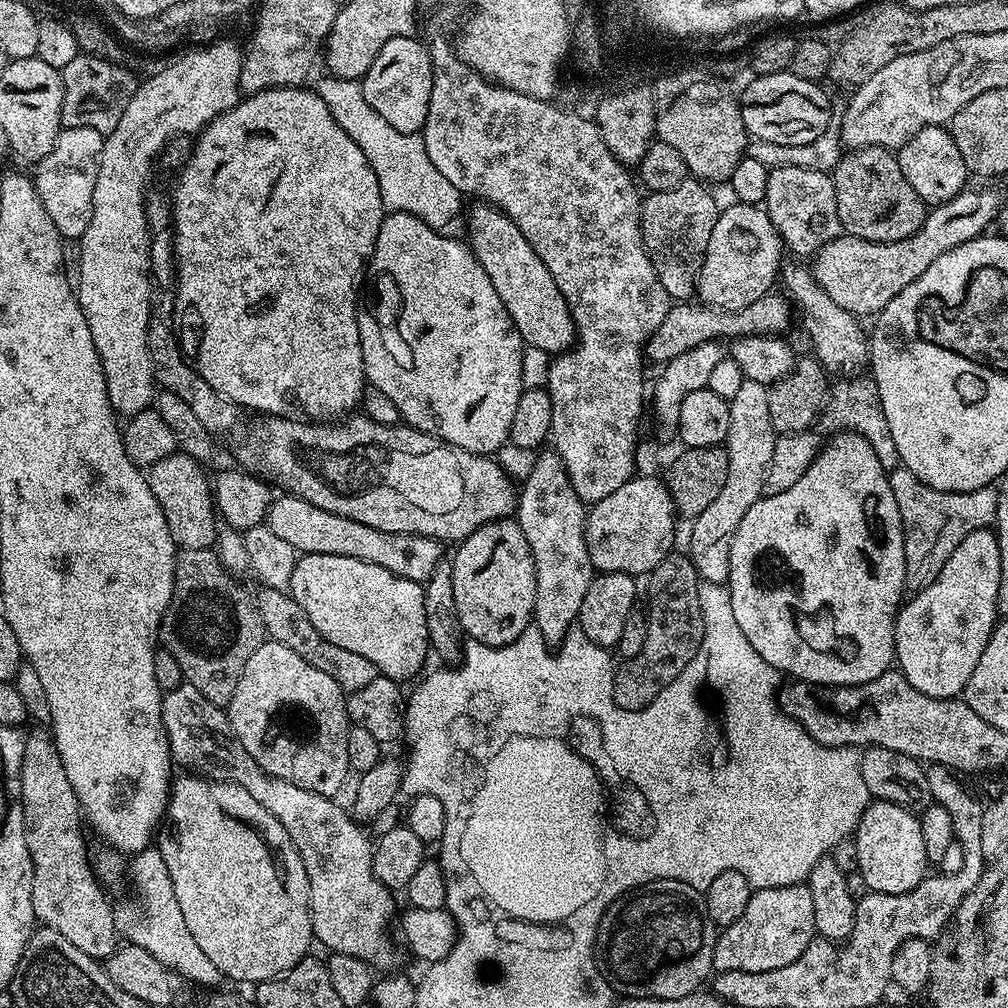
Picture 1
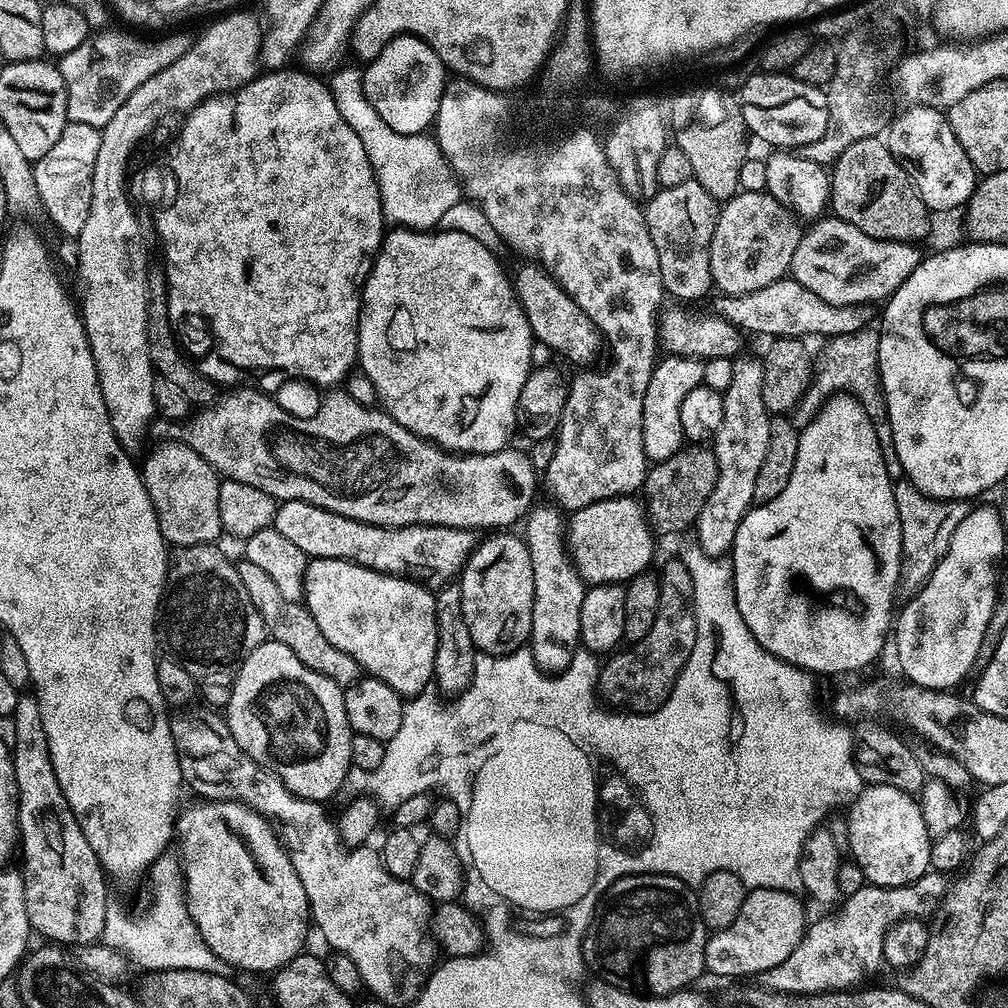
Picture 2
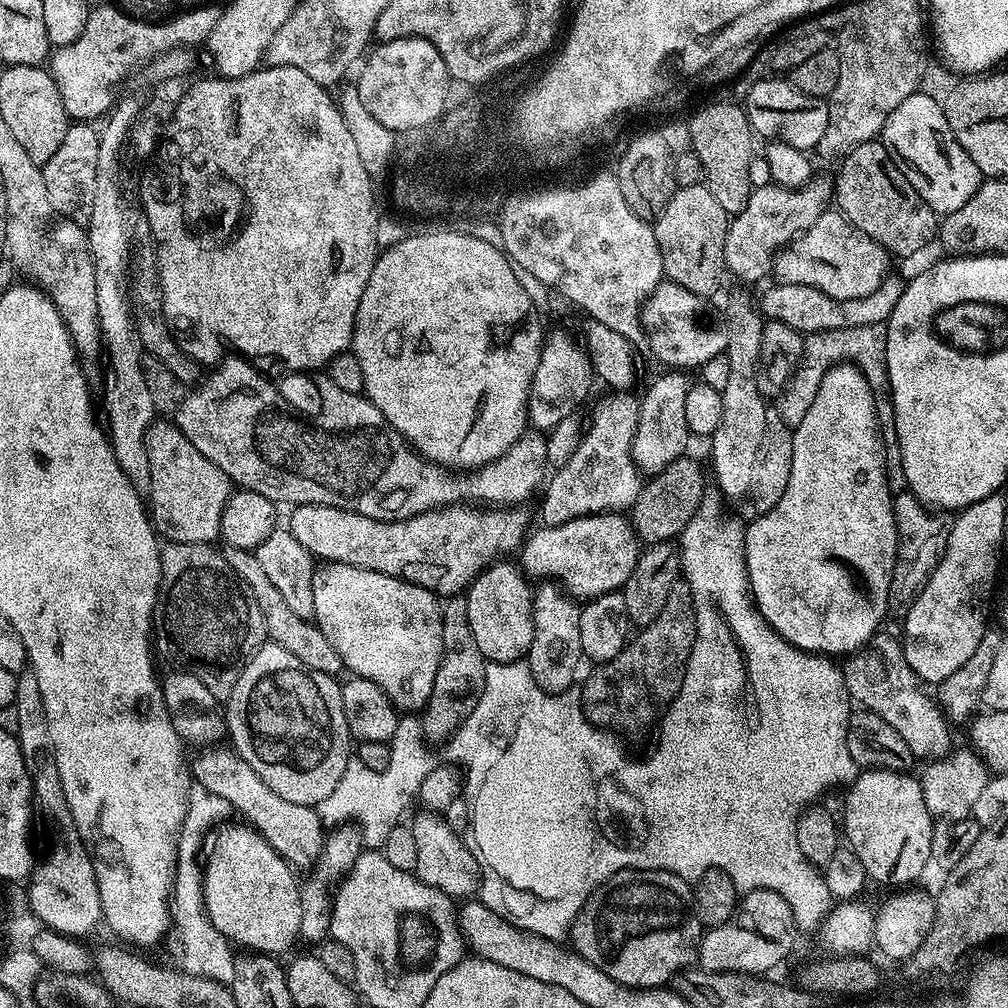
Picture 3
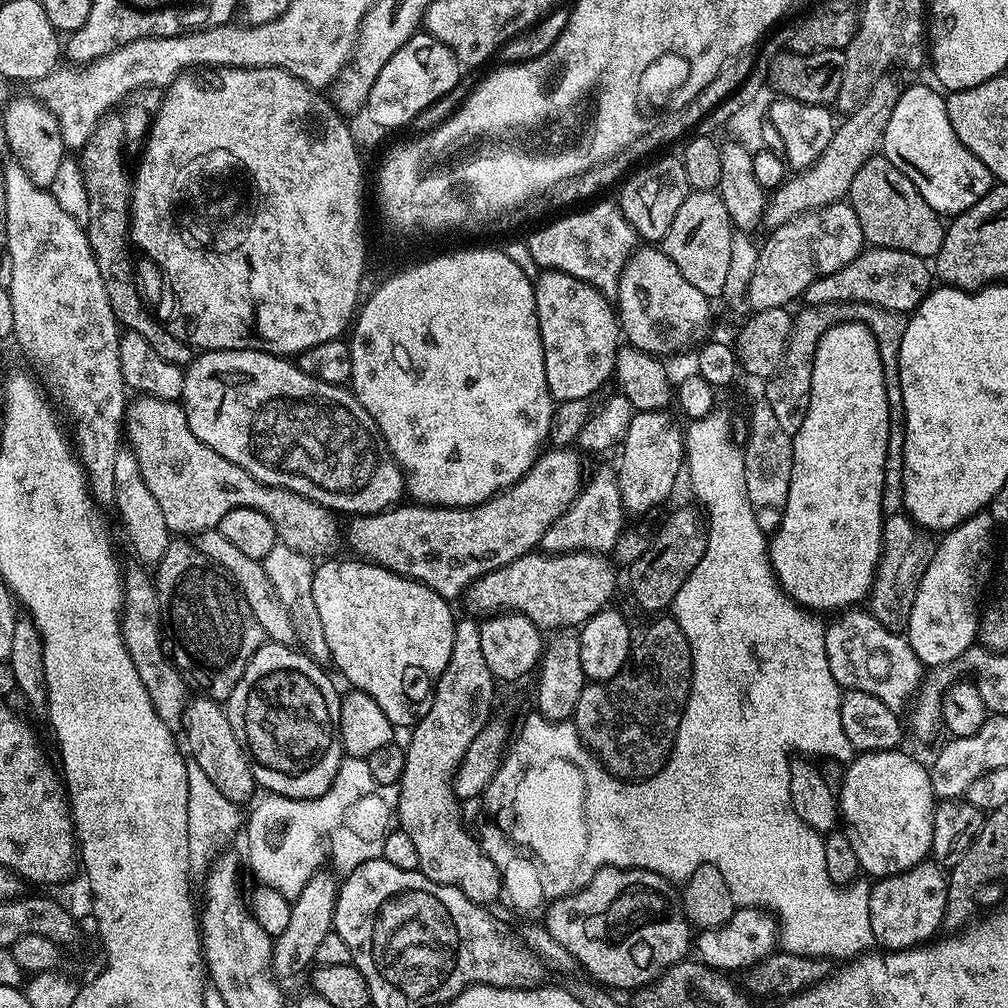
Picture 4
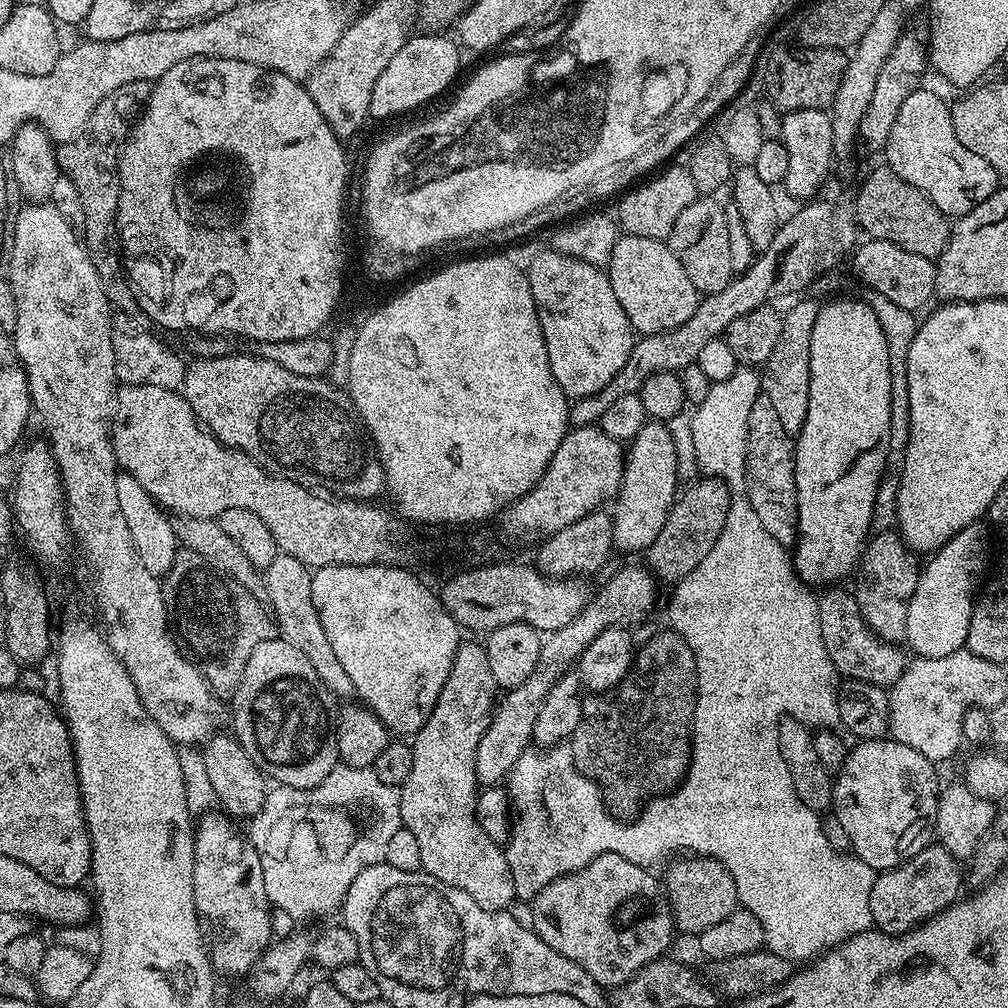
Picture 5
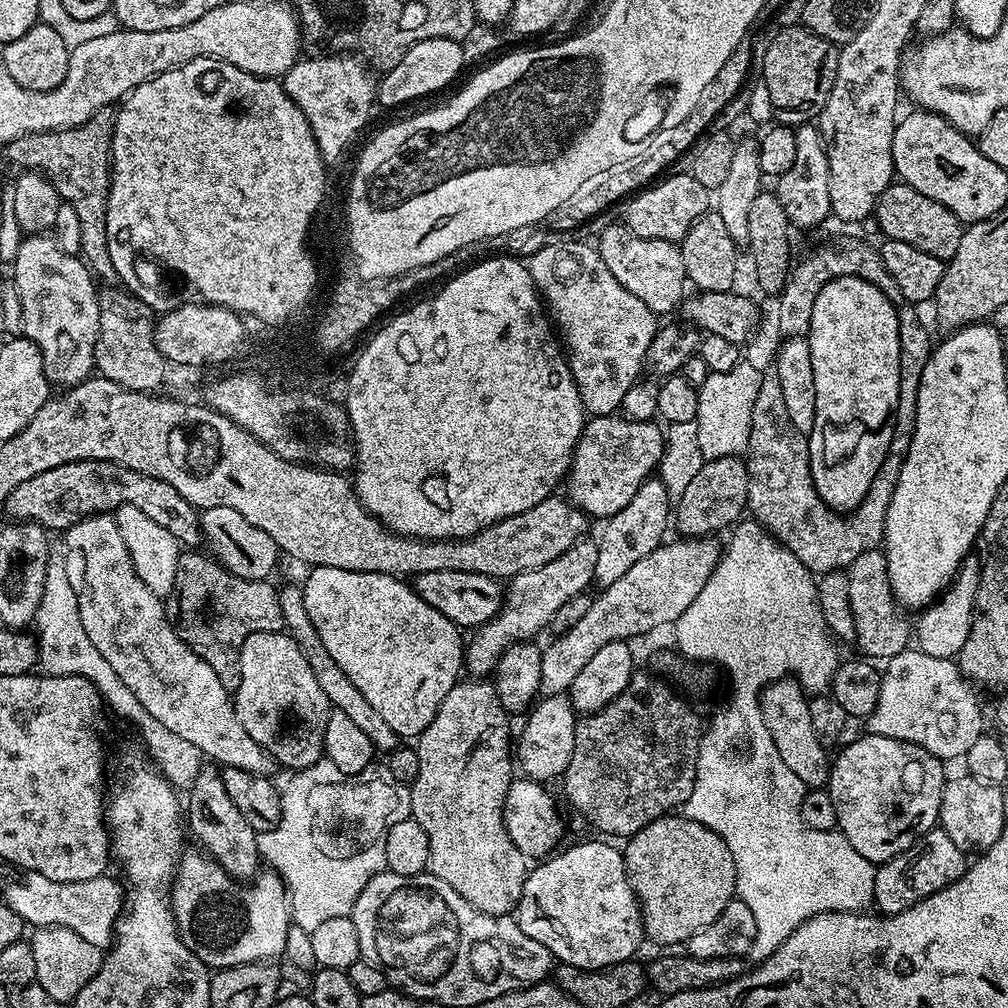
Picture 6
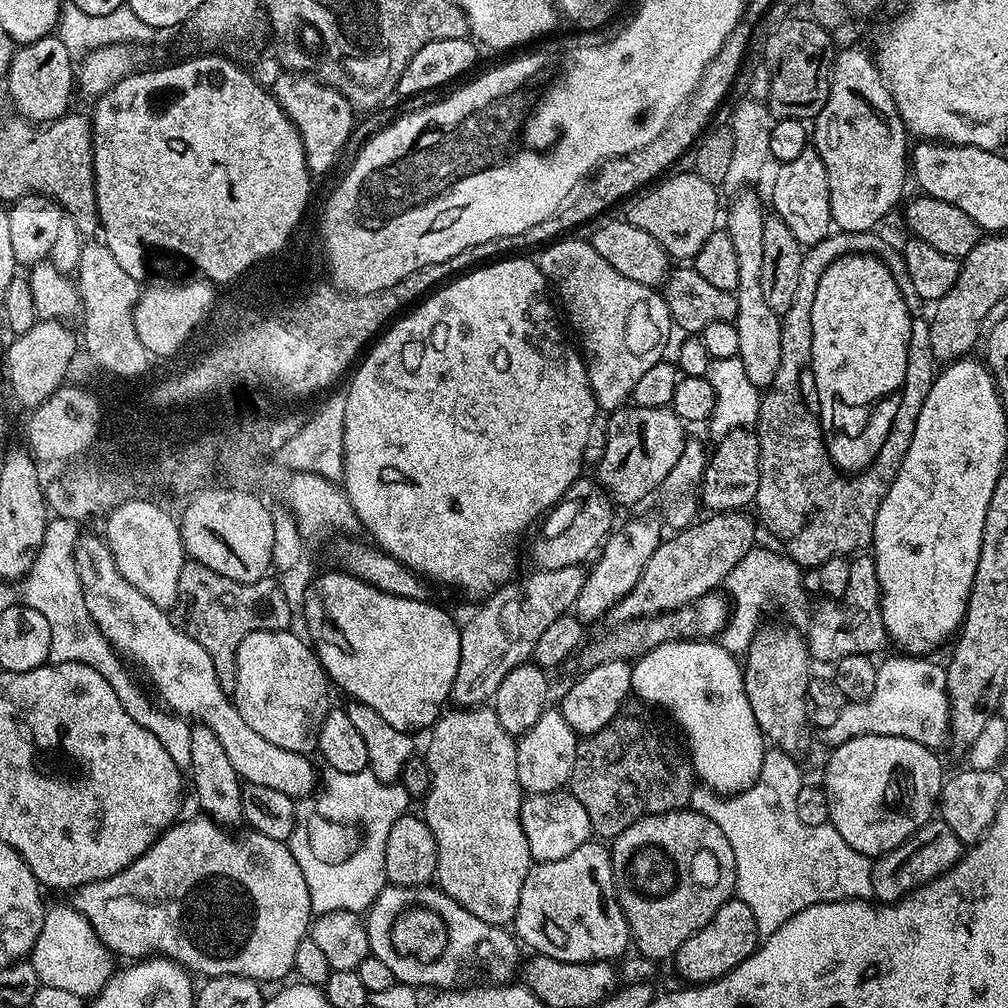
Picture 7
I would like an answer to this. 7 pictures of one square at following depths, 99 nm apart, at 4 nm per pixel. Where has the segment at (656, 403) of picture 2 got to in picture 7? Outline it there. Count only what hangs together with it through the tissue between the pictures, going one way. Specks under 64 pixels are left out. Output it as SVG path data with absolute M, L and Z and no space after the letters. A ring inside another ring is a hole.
M644 516L619 528L620 525L599 549L600 561L592 569L590 567L587 569L584 585L576 599L574 615L584 626L589 626L595 620L602 619L603 616L605 619L611 613L612 607L623 596L630 594L630 590L634 590L638 578L642 578L642 570L646 566L646 562L650 562L650 554L654 554L654 550L660 545L662 539L659 522L647 520Z

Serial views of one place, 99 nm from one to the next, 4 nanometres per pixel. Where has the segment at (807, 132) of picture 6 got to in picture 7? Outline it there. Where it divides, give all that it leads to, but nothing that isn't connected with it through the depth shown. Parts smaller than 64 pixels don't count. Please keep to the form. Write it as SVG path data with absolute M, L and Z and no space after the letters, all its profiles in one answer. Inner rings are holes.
M807 150L793 161L781 163L772 184L772 204L775 215L790 226L794 238L801 246L811 246L822 242L833 231L832 211L830 210L830 186L826 166L814 151Z

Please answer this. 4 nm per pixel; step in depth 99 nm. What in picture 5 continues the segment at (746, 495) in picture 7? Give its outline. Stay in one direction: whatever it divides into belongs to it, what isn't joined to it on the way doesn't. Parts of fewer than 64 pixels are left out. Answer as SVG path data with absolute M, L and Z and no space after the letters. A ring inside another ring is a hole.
M703 477L699 480L701 481L677 497L661 533L646 550L649 571L663 583L666 581L676 584L689 576L698 563L702 562L702 558L706 558L706 554L713 549L714 542L725 525L731 500L727 483L712 477Z

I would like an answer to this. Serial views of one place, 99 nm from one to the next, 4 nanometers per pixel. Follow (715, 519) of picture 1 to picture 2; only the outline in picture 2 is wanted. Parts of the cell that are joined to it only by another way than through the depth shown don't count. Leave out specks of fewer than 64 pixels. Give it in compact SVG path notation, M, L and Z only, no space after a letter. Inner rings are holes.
M737 355L733 359L734 375L730 386L726 386L722 393L722 426L718 426L714 437L717 484L694 525L700 538L699 549L717 558L731 553L734 534L738 534L742 518L753 507L754 478L758 478L762 458L766 458L766 446L770 446L770 413L766 410L766 402L762 402L764 362L759 355L744 355Z

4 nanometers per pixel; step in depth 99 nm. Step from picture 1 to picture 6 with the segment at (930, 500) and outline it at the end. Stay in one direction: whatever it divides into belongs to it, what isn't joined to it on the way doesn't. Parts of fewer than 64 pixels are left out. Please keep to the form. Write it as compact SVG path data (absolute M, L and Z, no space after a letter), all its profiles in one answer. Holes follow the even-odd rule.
M875 548L859 554L858 558L854 558L852 564L846 568L846 575L850 590L850 610L856 631L855 647L860 647L865 652L861 653L873 661L893 660L898 653L909 647L910 624L900 617L902 612L896 603L896 597L892 595L883 551Z

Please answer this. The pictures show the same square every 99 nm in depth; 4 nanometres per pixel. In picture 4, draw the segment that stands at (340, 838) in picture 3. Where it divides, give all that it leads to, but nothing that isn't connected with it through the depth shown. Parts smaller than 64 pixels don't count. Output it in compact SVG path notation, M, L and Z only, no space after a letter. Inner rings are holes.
M329 870L316 871L302 886L302 894L298 894L291 901L292 913L290 922L286 922L286 930L281 936L274 940L274 960L277 965L288 968L292 976L296 976L300 971L313 967L318 945L322 943L322 938L326 938L328 932L333 931L332 919L336 913L336 899L340 893L341 881L336 880L336 876Z

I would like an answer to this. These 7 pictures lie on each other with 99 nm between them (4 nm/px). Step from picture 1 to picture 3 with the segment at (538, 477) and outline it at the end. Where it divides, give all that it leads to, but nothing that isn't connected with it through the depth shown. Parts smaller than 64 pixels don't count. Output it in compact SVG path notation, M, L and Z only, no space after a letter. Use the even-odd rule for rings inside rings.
M544 584L535 589L532 598L532 621L534 634L528 647L526 663L532 680L538 682L543 692L564 694L576 680L576 671L580 668L582 653L578 638L578 622L581 605L569 598L555 585Z

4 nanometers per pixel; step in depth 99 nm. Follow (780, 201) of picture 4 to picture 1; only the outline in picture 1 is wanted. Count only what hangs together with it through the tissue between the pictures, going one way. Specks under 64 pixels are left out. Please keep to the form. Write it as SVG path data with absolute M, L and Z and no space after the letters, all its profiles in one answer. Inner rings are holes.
M732 202L728 209L721 211L714 222L714 230L710 230L710 242L706 246L704 261L700 272L696 275L696 291L699 303L718 308L721 312L737 312L750 302L758 302L758 298L769 295L773 291L772 283L777 283L781 275L782 261L786 255L784 241L781 240L774 222L768 216L764 206L760 204L744 204Z

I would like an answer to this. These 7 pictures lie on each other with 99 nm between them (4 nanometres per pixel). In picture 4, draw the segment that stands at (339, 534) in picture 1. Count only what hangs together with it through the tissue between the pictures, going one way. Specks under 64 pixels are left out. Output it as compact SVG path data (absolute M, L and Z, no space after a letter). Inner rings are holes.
M552 446L547 450L541 451L537 455L536 460L530 466L530 470L524 477L511 488L498 493L497 496L490 497L486 502L476 505L475 508L437 508L426 504L418 504L415 502L404 502L399 506L389 507L383 512L373 512L371 516L361 516L359 514L353 515L352 520L348 524L348 544L353 548L355 555L359 559L367 560L369 564L376 564L379 568L385 568L391 572L397 572L400 576L407 576L411 579L420 581L430 590L434 590L438 595L444 597L445 600L452 602L455 601L455 596L463 597L467 593L469 586L486 574L490 574L494 570L498 570L502 566L506 566L510 562L514 562L518 558L522 558L528 552L533 551L539 545L542 534L546 534L546 530L550 530L550 526L554 521L565 512L565 510L572 504L573 497L580 491L582 487L582 476L580 480L580 460L568 448L560 448L564 446Z

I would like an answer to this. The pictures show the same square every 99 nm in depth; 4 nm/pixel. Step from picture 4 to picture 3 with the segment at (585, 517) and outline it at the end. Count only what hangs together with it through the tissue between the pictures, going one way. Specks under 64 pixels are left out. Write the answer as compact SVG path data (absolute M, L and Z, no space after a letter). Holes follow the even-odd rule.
M632 394L608 395L612 396L596 404L592 414L592 429L589 427L583 433L573 456L551 473L543 489L544 501L540 504L543 527L562 526L583 516L624 514L634 506L638 498L642 473L632 461L632 443L634 430L638 426L640 402L635 395L628 396Z

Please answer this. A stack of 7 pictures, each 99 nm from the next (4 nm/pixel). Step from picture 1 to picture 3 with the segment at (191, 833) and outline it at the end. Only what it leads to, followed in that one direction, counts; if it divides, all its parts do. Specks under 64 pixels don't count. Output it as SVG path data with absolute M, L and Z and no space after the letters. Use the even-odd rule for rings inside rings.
M224 826L215 833L216 841L211 841L204 869L204 904L208 907L211 922L233 945L251 950L256 954L280 954L292 943L300 940L302 926L302 898L300 884L291 872L289 861L279 856L272 847L261 838L260 833L251 826L228 828Z

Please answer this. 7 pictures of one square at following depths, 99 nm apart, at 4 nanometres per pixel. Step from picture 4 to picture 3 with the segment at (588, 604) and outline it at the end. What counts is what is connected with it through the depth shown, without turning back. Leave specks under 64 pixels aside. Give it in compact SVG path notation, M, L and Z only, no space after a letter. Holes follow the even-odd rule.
M624 514L583 516L562 526L537 528L519 549L519 563L529 577L555 582L572 598L595 598L623 589L642 553L642 544Z

